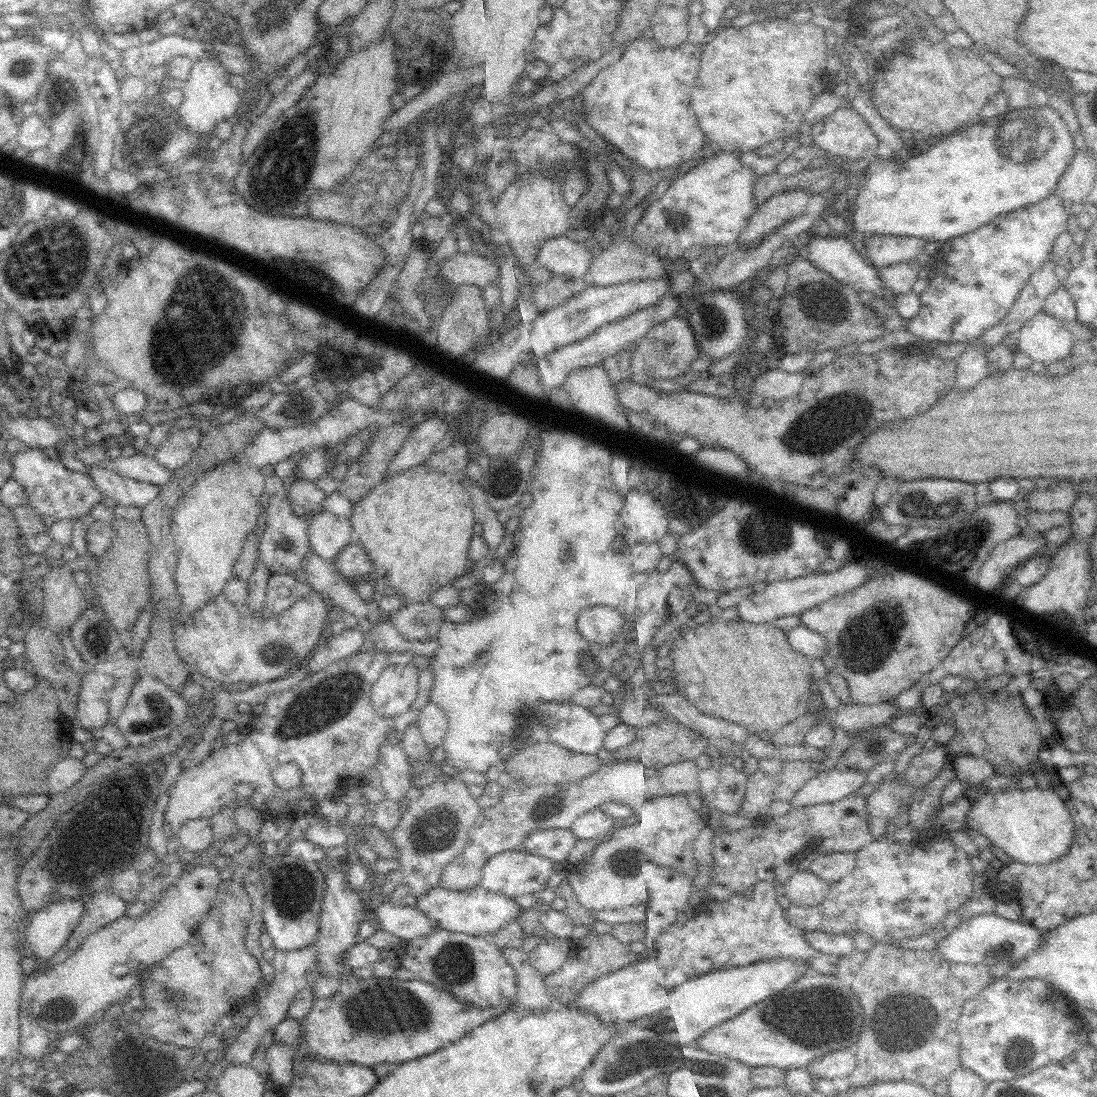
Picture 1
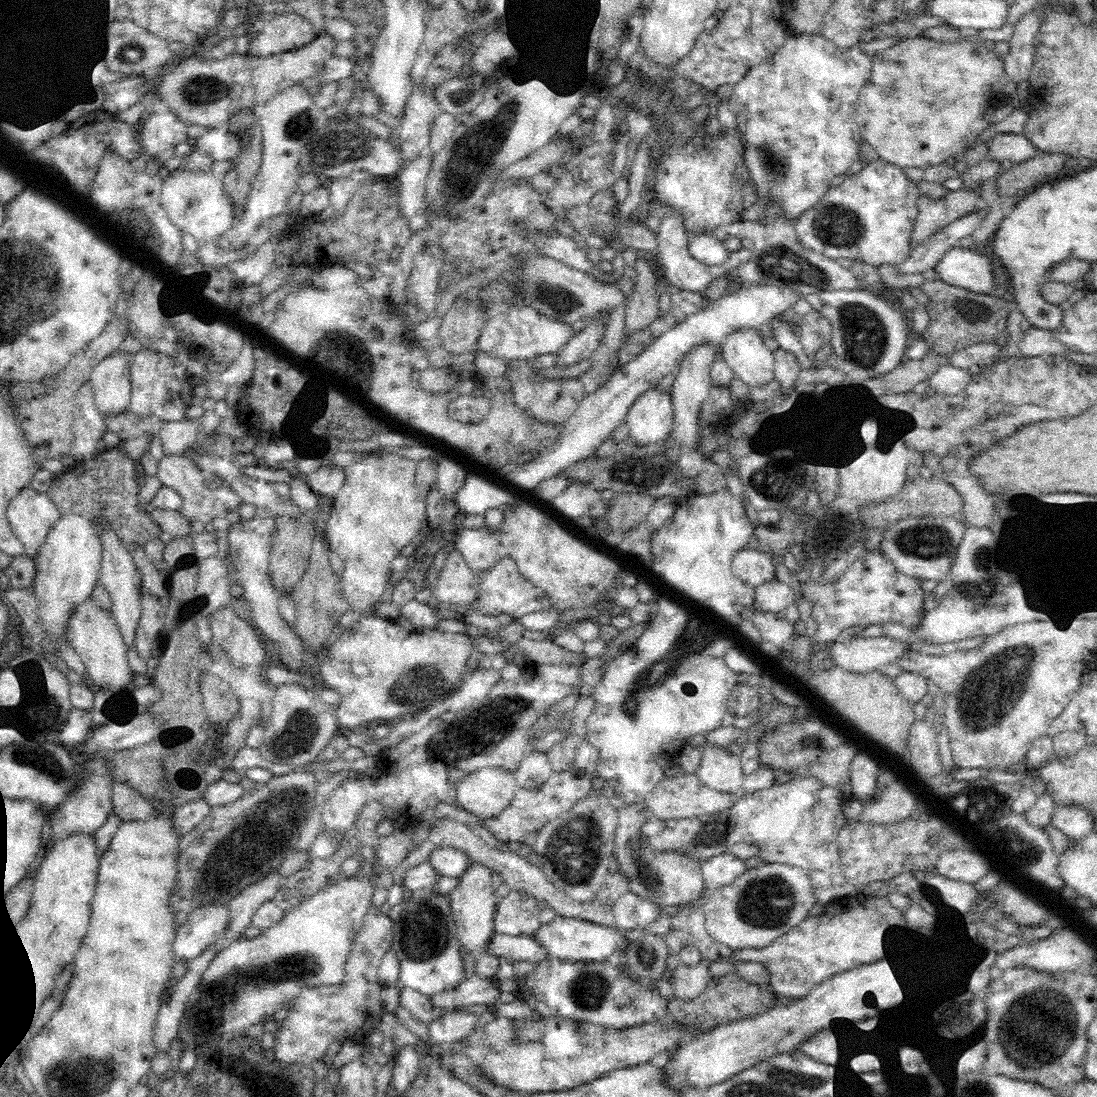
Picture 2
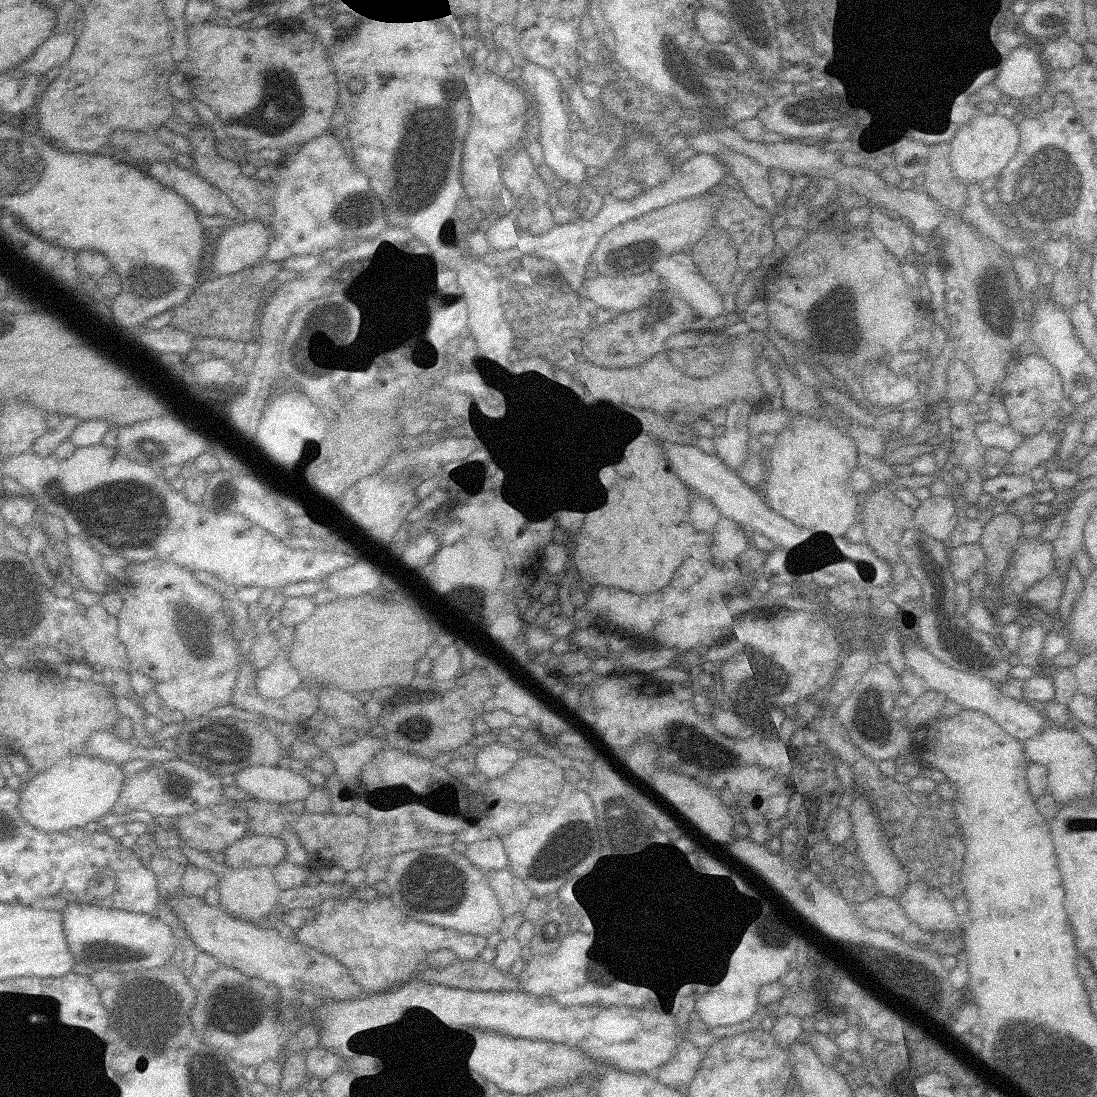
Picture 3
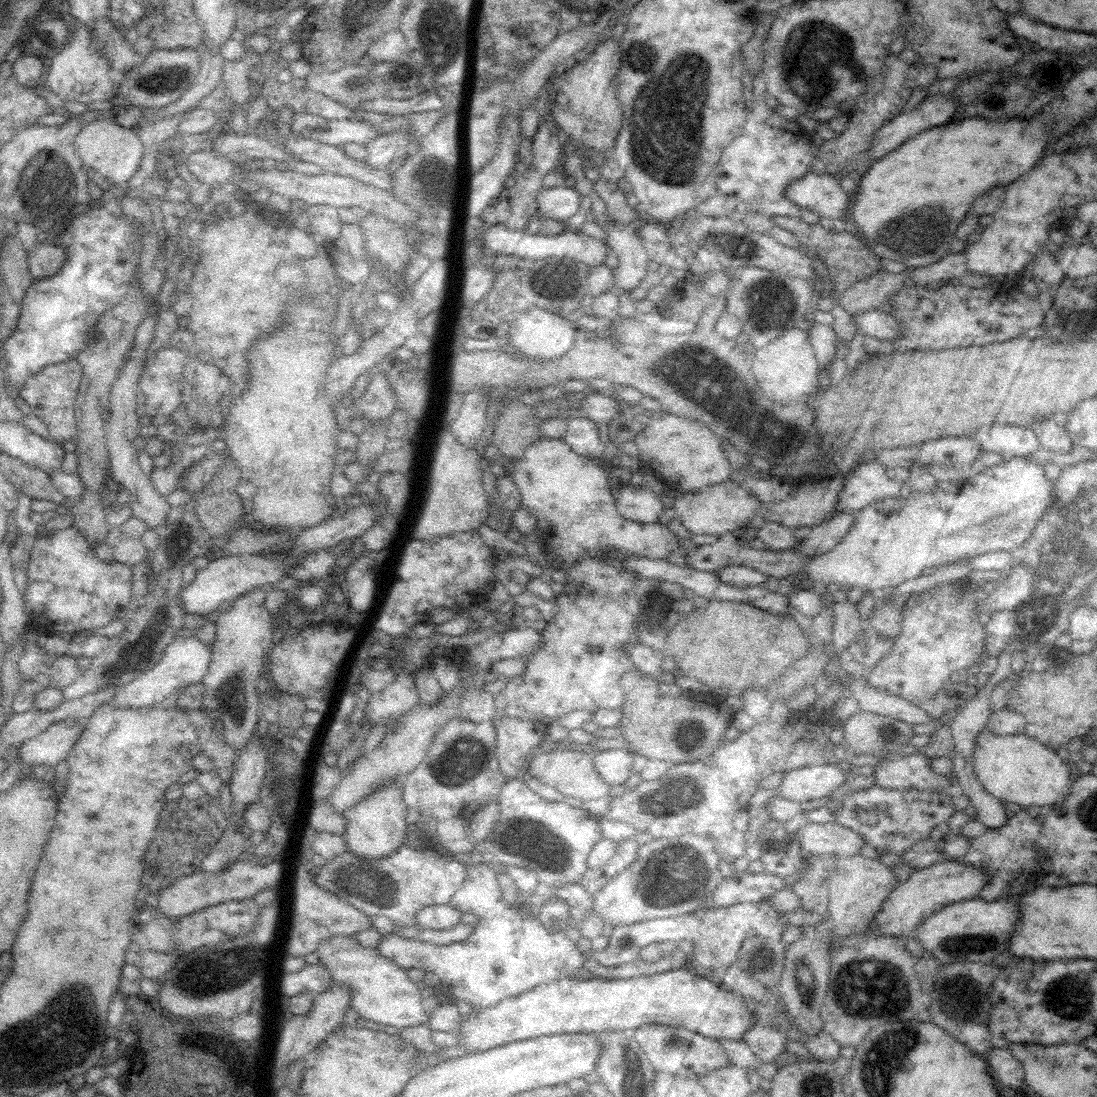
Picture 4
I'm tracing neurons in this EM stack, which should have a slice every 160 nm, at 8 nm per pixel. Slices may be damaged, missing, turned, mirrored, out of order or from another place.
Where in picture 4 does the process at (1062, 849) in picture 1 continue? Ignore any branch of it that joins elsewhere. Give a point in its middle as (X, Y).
(1015, 769)

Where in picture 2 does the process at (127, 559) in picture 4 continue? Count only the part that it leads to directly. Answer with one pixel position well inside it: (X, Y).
(214, 583)

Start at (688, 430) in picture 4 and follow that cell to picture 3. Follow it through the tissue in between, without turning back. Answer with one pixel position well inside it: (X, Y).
(372, 510)

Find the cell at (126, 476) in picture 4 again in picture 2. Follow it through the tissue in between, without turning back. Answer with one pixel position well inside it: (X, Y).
(249, 541)

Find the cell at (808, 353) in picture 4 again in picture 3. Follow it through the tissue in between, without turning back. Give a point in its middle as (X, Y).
(289, 432)

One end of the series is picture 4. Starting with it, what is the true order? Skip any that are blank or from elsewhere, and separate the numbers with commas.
4, 3, 2, 1

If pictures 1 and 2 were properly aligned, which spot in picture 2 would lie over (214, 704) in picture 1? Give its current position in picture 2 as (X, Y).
(359, 733)

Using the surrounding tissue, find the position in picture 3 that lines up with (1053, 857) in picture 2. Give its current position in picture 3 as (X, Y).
(114, 795)

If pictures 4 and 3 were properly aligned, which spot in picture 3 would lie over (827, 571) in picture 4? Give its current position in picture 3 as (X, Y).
(289, 564)

